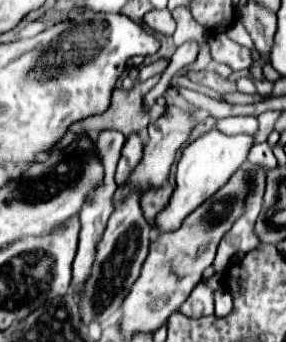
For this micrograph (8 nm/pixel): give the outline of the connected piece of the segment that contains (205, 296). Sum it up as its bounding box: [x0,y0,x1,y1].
[179,274,221,318]

